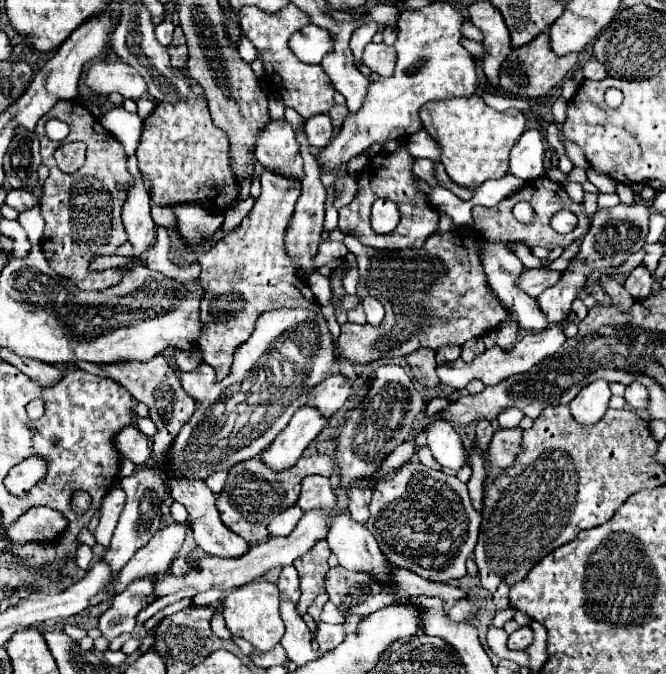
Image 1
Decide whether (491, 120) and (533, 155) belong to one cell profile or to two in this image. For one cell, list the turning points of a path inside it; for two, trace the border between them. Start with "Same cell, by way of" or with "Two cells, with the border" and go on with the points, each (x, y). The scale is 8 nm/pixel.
Two cells, with the border (509, 172), (511, 149), (517, 144), (517, 141), (528, 127)

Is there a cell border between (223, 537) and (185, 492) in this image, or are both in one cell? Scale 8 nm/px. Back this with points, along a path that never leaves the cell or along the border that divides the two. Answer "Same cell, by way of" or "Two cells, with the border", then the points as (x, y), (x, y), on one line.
Same cell, by way of (210, 515)

